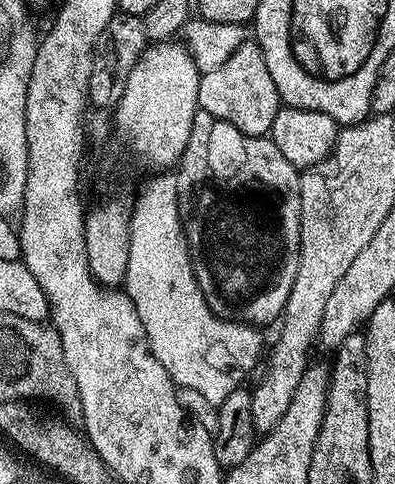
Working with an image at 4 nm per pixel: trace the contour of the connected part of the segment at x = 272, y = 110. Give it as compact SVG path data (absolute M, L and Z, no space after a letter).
M245 41L234 53L234 57L229 57L219 69L200 76L199 110L234 125L234 129L247 135L267 136L281 106L280 94L278 89L274 89L274 81L270 77L270 69L266 69L262 49L254 41Z

